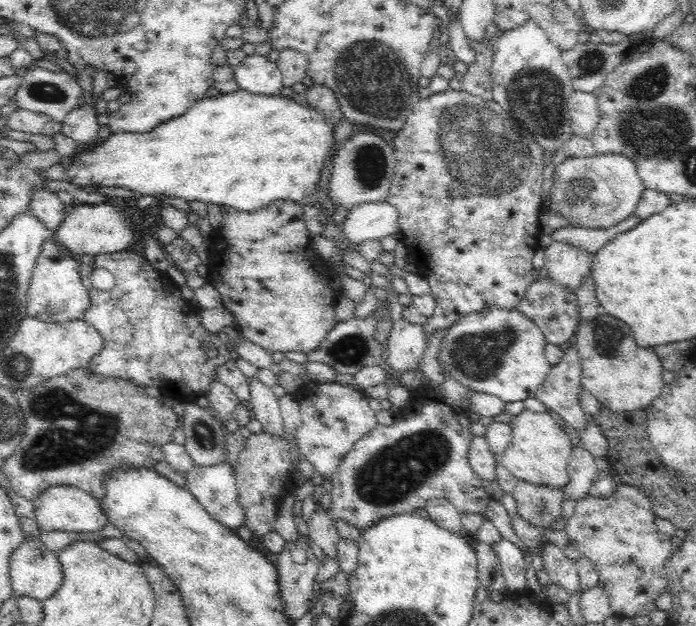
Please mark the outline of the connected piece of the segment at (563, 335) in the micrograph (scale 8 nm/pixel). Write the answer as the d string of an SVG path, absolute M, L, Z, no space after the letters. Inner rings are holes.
M543 275L543 281L535 280L528 286L526 296L520 302L517 310L531 322L534 322L538 329L542 331L542 335L546 339L546 343L553 345L564 344L570 340L572 332L577 332L579 326L579 307L575 293L567 292L562 286L552 284L550 279Z

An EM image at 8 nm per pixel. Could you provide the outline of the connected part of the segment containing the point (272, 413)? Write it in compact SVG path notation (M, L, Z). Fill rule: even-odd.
M247 377L247 384L250 390L248 409L252 416L261 422L265 432L280 436L283 421L273 388L265 386L258 378Z

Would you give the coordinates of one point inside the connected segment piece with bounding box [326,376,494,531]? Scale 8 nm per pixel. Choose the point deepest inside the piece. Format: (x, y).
(396, 469)

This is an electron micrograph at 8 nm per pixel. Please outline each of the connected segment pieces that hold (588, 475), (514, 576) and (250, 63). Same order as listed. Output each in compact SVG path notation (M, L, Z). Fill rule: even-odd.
M574 446L568 462L568 484L562 488L562 498L575 504L588 496L593 480L598 474L594 458L584 447Z
M506 539L491 545L498 557L502 575L508 585L508 593L526 588L526 558L528 552Z
M248 53L240 60L240 64L234 67L234 81L238 89L252 94L273 95L282 86L282 75L276 63L269 61L266 56L256 53Z

